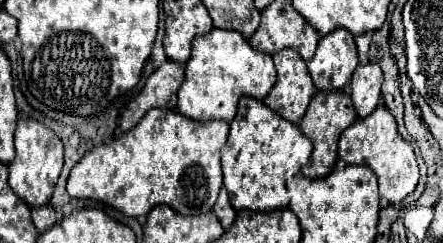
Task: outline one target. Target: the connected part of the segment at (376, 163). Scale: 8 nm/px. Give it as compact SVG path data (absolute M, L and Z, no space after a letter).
M377 107L369 117L357 119L351 127L347 127L339 139L339 157L347 165L361 165L361 161L377 175L379 195L389 203L401 203L407 195L411 195L419 181L419 165L413 153L413 147L399 135L397 123L387 111L387 107Z

